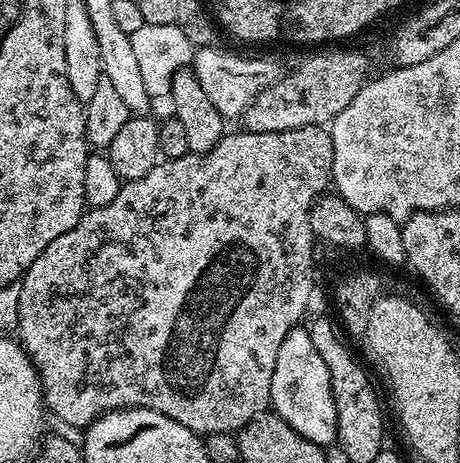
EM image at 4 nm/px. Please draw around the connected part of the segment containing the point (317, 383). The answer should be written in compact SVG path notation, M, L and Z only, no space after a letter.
M308 327L292 328L287 338L283 338L283 346L279 346L279 355L275 357L275 374L271 374L269 403L275 415L283 418L295 434L307 438L307 442L329 446L336 441L337 419L331 370L323 363L319 350L315 350Z

